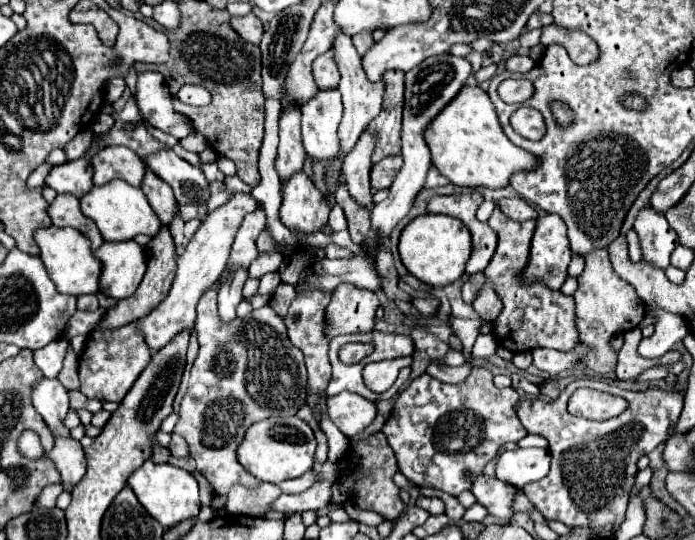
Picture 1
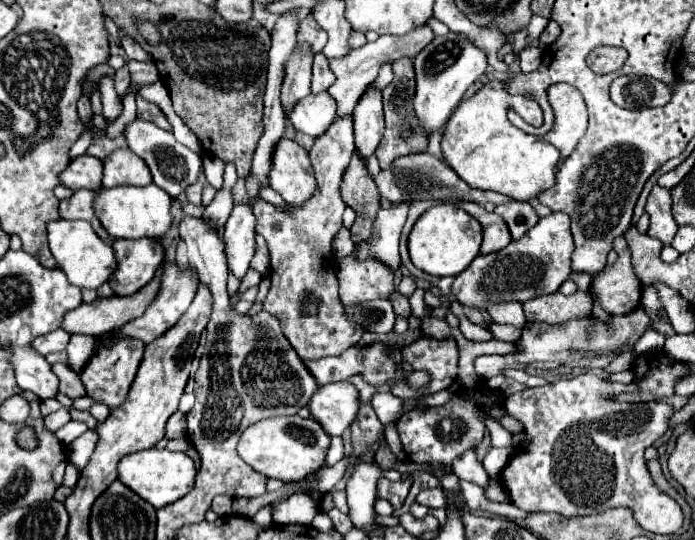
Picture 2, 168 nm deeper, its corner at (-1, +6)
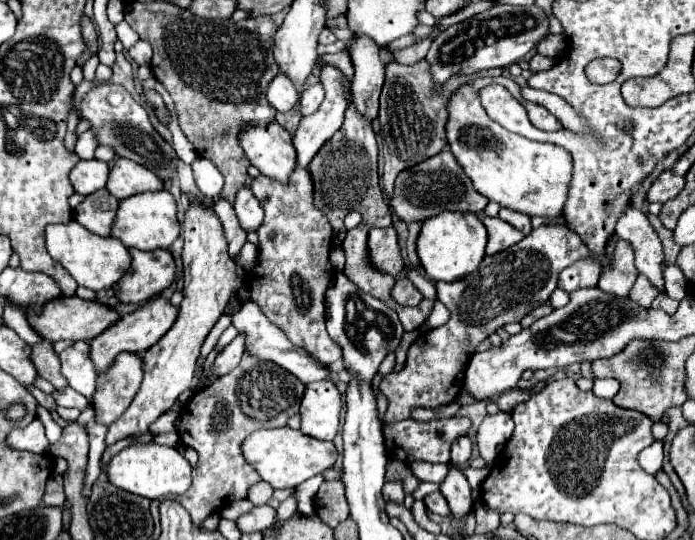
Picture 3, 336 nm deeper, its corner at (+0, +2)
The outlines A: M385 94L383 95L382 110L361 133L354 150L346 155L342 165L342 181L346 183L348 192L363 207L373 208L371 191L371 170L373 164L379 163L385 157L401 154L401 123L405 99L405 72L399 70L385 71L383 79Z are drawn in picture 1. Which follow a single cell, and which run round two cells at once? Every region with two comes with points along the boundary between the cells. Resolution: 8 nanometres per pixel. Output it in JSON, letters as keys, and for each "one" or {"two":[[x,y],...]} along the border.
{"A":{"two":[[366,130],[374,131],[378,135],[370,158],[373,163]]}}

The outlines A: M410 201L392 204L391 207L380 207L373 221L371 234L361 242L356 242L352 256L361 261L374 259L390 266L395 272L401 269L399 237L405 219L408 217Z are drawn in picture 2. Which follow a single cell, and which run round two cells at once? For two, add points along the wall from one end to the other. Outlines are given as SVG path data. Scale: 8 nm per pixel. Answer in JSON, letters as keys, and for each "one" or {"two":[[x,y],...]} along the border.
{"A":"one"}

